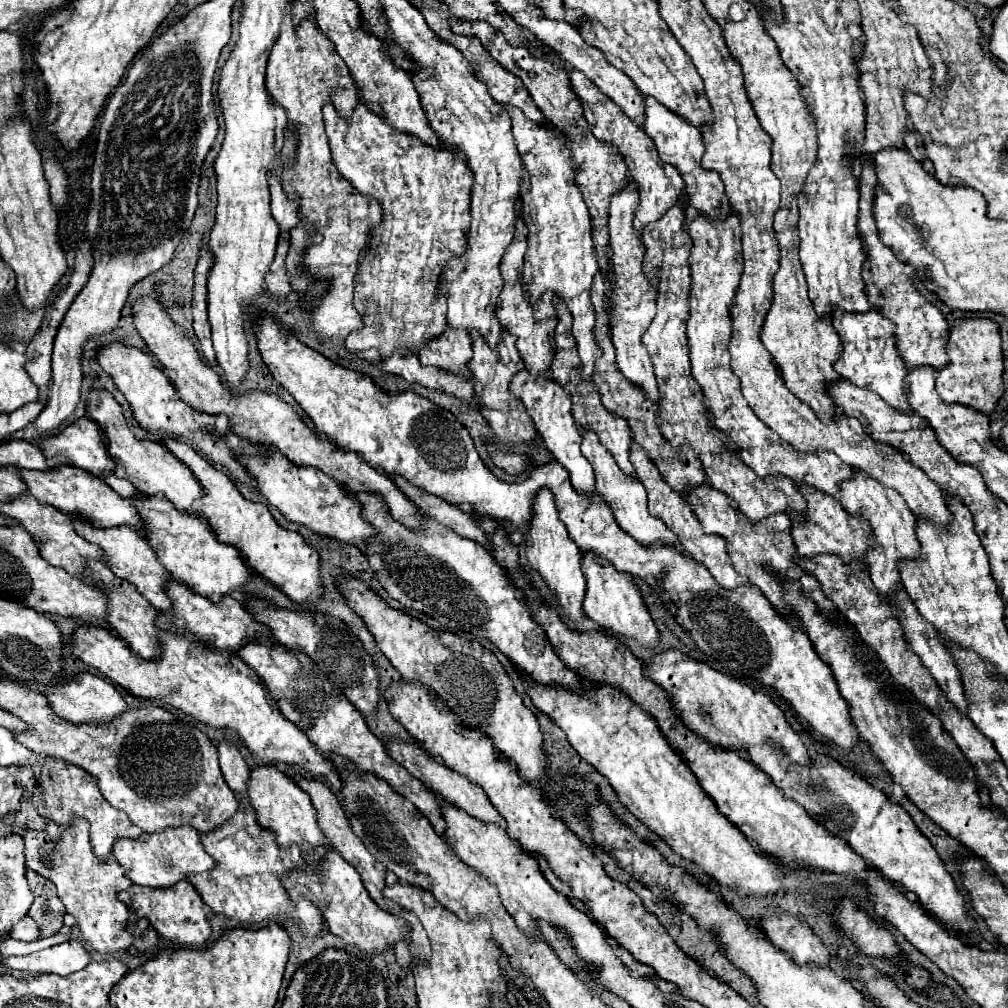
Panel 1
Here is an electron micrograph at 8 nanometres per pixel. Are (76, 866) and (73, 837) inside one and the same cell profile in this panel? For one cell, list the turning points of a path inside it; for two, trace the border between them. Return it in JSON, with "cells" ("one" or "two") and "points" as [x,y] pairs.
{"cells":"one","points":[[66,853]]}

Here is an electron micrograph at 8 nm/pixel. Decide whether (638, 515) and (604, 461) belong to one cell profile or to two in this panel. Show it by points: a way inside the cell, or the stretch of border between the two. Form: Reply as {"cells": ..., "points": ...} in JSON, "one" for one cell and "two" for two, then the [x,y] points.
{"cells":"one","points":[[620,491]]}

